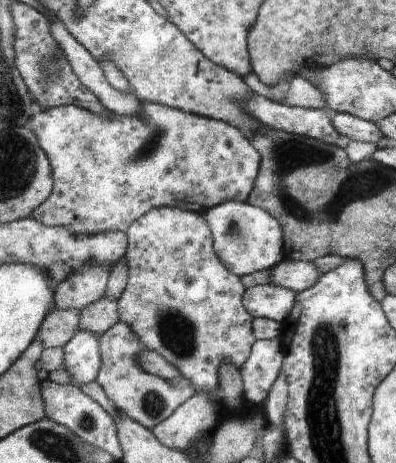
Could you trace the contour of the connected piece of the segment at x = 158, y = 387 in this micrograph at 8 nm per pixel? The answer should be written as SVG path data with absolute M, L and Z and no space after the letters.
M119 320L104 336L101 337L101 351L104 357L104 367L97 380L114 404L138 423L154 429L167 421L186 401L199 393L195 384L184 377L180 383L170 383L161 376L146 371L141 364L141 354L149 348L142 342L141 336L134 331L132 325Z

